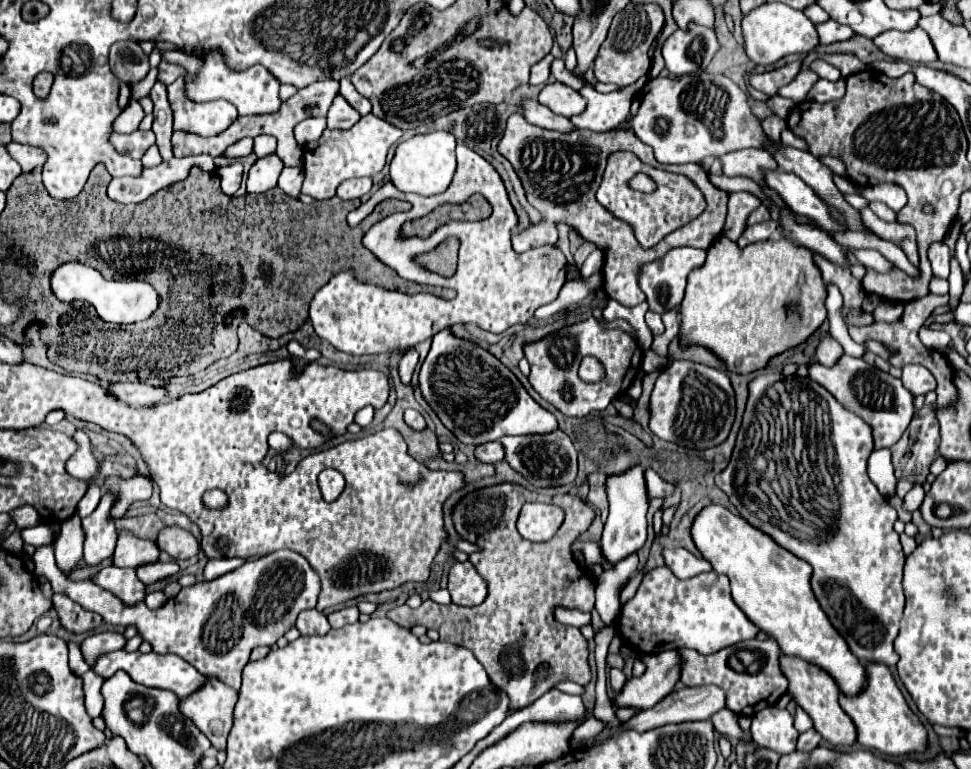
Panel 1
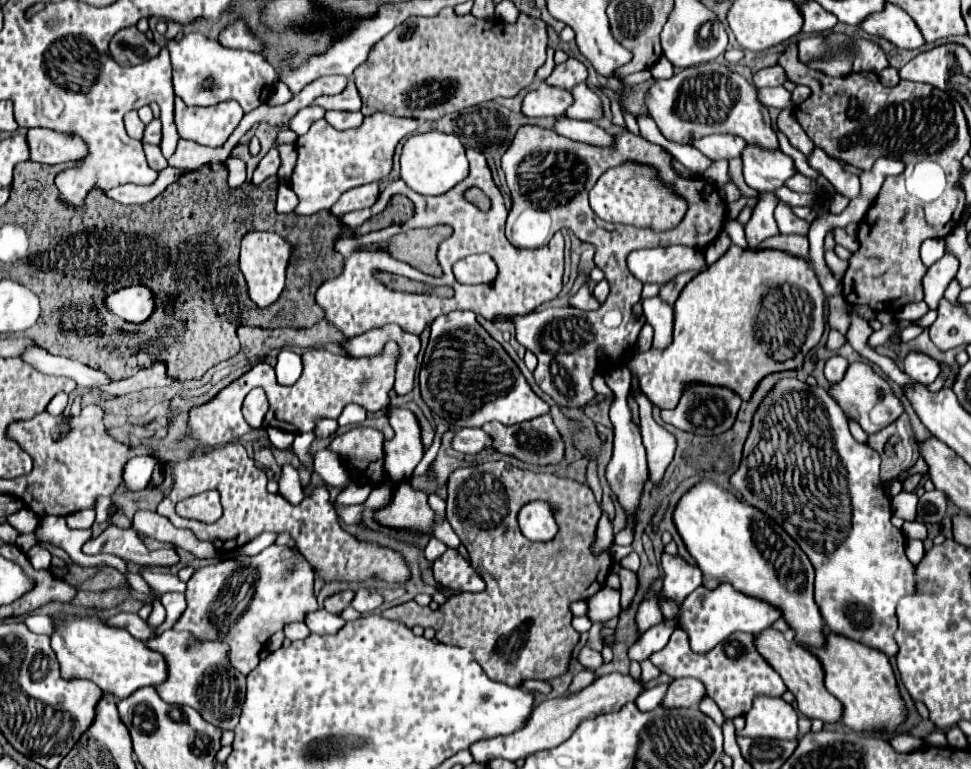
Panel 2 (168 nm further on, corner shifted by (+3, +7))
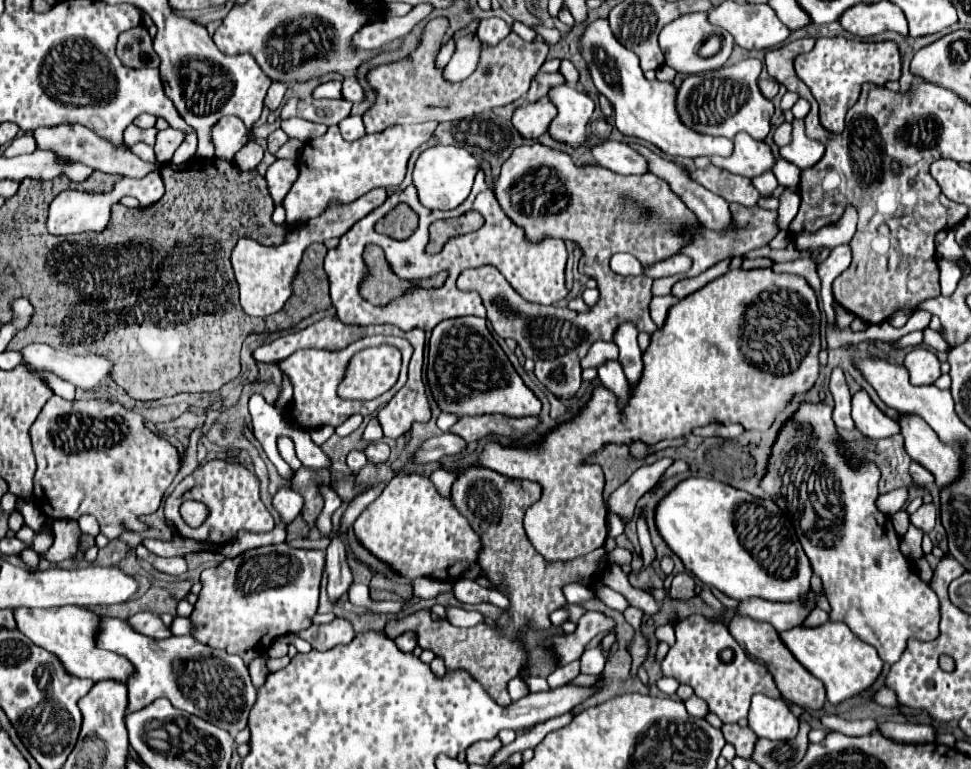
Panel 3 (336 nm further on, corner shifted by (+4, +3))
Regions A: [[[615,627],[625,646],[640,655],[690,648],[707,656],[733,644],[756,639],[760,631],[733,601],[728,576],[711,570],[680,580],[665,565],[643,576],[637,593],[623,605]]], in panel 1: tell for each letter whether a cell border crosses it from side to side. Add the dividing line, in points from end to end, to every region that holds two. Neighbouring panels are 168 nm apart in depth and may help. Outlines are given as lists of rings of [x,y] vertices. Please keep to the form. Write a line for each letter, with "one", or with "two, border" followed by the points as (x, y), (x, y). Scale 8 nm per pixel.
A: one

